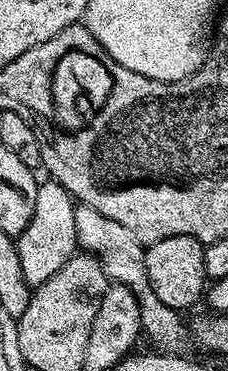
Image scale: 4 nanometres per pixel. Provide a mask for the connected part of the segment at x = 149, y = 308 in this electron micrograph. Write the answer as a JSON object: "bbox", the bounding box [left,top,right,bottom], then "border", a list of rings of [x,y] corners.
{"bbox":[74,204,187,354],"border":[[[78,204],[74,208],[75,235],[77,244],[86,253],[93,254],[97,262],[103,267],[103,271],[109,277],[110,282],[125,285],[135,295],[139,303],[139,319],[141,320],[142,334],[147,338],[154,350],[162,353],[180,354],[181,349],[187,345],[187,325],[181,322],[182,314],[178,310],[167,307],[167,303],[159,300],[159,295],[153,293],[151,283],[147,279],[147,267],[145,266],[146,246],[131,235],[115,219],[107,219],[107,215],[99,215],[91,207]]]}

